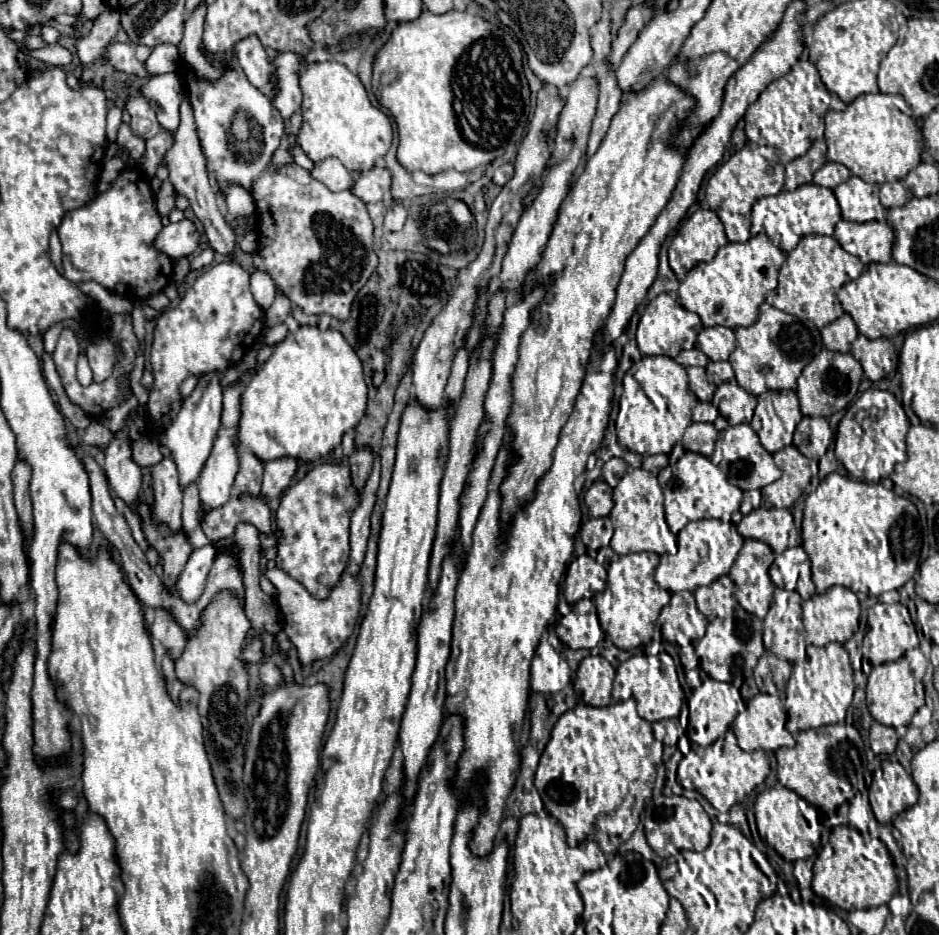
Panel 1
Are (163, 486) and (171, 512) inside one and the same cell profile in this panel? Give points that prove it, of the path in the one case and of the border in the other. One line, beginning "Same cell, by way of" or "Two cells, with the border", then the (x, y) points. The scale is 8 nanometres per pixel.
Same cell, by way of (169, 497)

